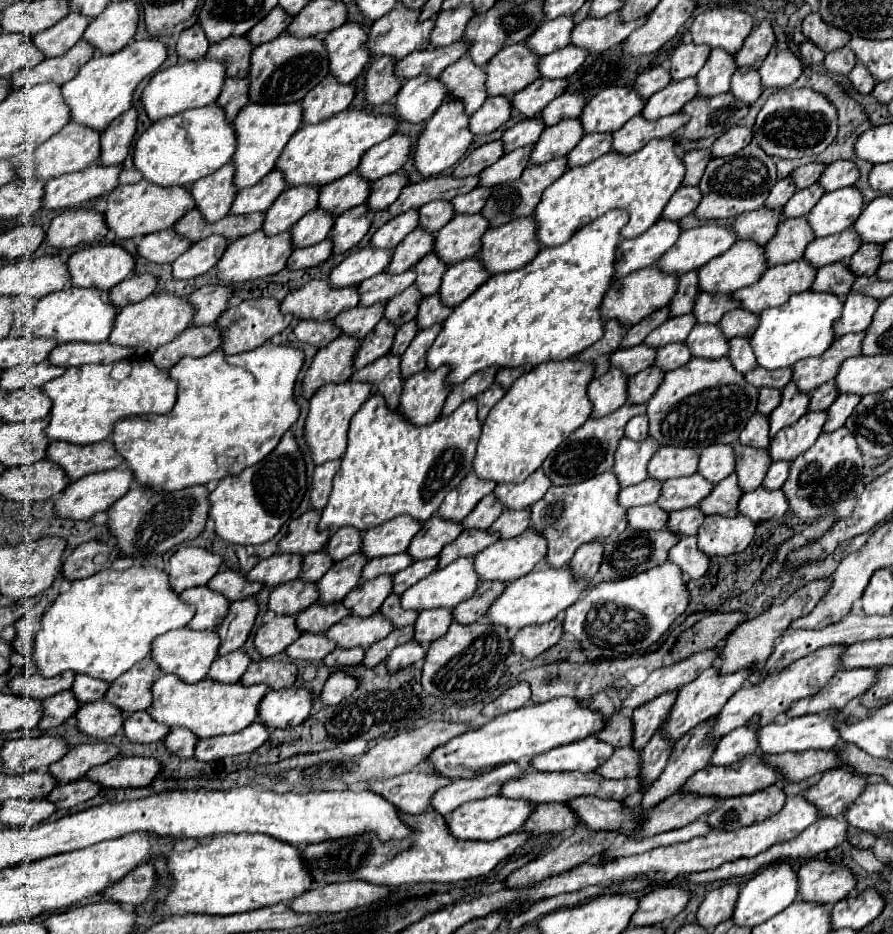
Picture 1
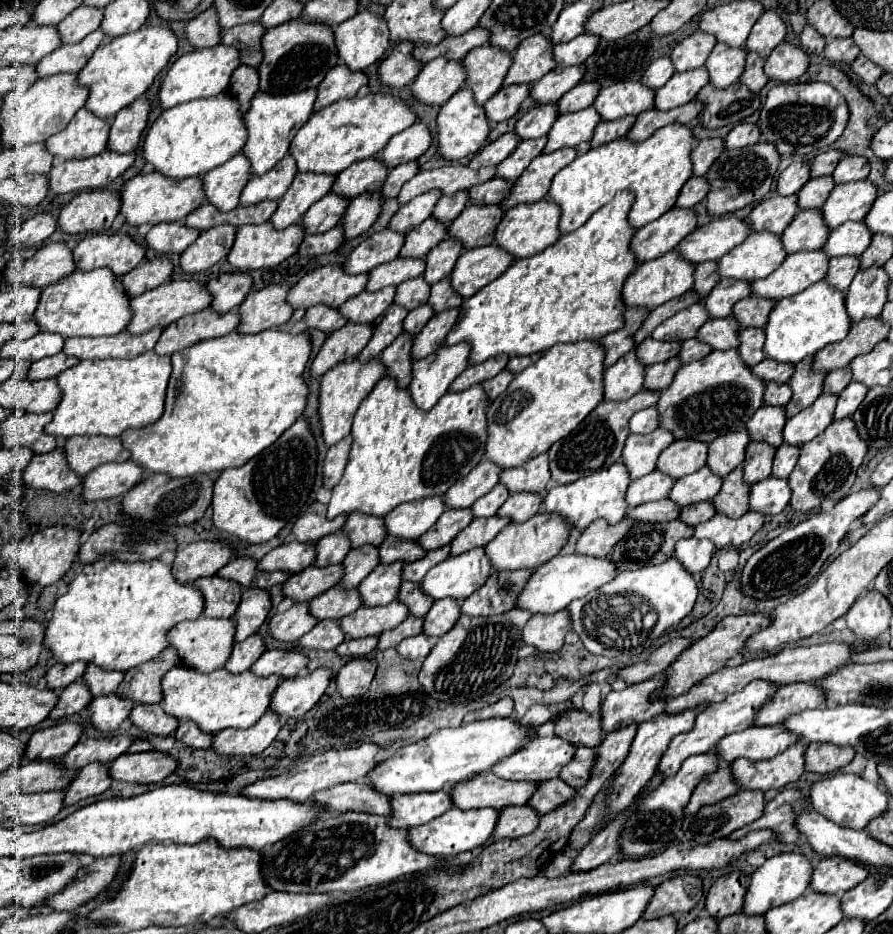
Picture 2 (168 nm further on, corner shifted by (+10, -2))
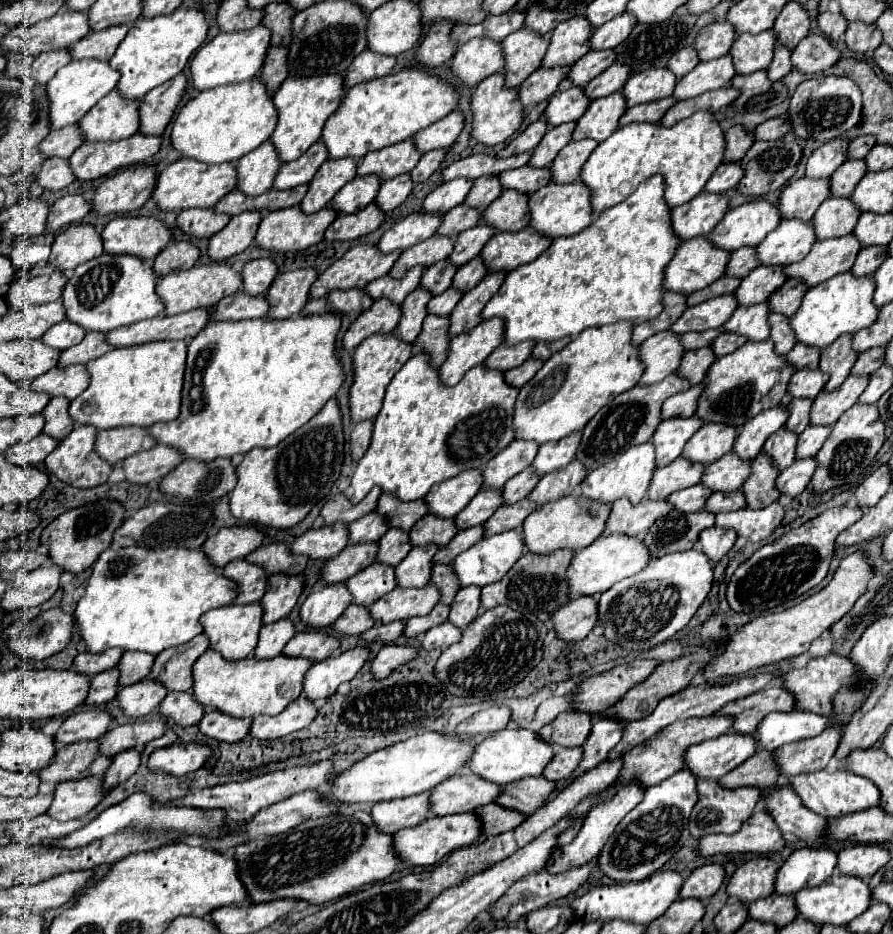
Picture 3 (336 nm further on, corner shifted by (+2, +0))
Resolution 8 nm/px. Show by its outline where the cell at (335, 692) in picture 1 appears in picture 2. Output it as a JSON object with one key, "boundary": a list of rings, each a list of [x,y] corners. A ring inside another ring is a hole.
{"boundary":[[[352,659],[346,663],[334,677],[336,691],[340,697],[356,697],[366,693],[366,689],[372,683],[376,665],[368,659]]]}

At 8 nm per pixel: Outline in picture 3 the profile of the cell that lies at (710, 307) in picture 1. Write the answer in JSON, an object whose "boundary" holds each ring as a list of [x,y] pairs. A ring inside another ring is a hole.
{"boundary":[[[760,265],[750,275],[746,275],[736,289],[736,299],[740,305],[756,305],[766,303],[772,293],[776,293],[784,283],[786,275],[782,275],[784,267],[766,267]]]}

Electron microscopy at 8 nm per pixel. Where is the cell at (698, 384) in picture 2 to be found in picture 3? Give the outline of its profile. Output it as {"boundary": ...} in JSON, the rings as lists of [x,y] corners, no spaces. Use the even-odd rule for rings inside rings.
{"boundary":[[[770,339],[748,341],[738,351],[714,361],[706,375],[706,391],[700,397],[696,415],[706,423],[728,423],[740,427],[760,411],[782,403],[794,371],[796,367],[788,363],[784,355],[774,353],[774,343],[770,343]]]}

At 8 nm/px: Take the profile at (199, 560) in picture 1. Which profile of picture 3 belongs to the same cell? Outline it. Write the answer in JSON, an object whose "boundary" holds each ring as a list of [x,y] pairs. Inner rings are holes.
{"boundary":[[[254,525],[222,527],[204,543],[204,553],[216,567],[226,567],[230,561],[246,557],[264,543],[264,531]]]}

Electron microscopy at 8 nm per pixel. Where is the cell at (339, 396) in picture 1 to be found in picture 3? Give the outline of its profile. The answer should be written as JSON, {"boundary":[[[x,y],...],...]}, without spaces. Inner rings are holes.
{"boundary":[[[376,333],[370,335],[362,345],[356,347],[354,353],[354,385],[350,389],[350,409],[352,409],[352,421],[364,421],[364,419],[374,419],[378,411],[382,409],[382,399],[386,393],[388,383],[392,377],[400,371],[400,367],[412,357],[412,345],[404,343],[398,339],[394,333]]]}

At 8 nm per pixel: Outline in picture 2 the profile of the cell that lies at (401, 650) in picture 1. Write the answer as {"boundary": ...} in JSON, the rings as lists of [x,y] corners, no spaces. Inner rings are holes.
{"boundary":[[[426,635],[408,637],[408,639],[400,641],[396,649],[406,659],[424,659],[430,653],[430,649],[432,649],[432,639],[428,639]]]}

